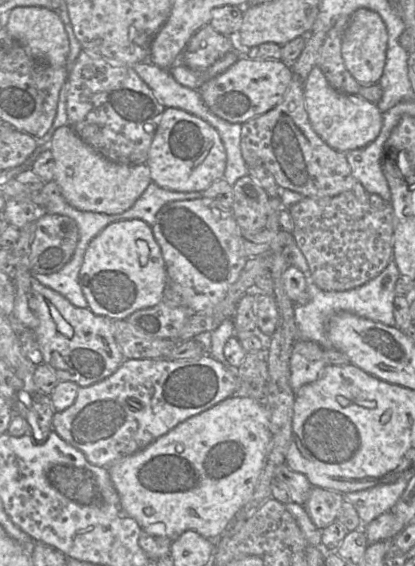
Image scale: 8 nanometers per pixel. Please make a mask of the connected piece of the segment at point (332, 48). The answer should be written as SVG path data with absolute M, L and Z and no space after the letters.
M341 17L328 31L319 50L317 66L324 73L329 84L337 91L358 95L377 104L383 91L378 83L360 84L347 70L341 55L342 38L350 17Z

